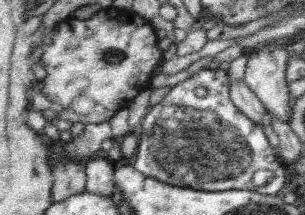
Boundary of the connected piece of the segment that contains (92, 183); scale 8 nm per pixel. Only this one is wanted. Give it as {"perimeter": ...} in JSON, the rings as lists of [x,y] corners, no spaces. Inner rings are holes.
{"perimeter":[[[94,157],[85,162],[86,190],[110,198],[115,190],[114,169],[116,164],[103,158]]]}

